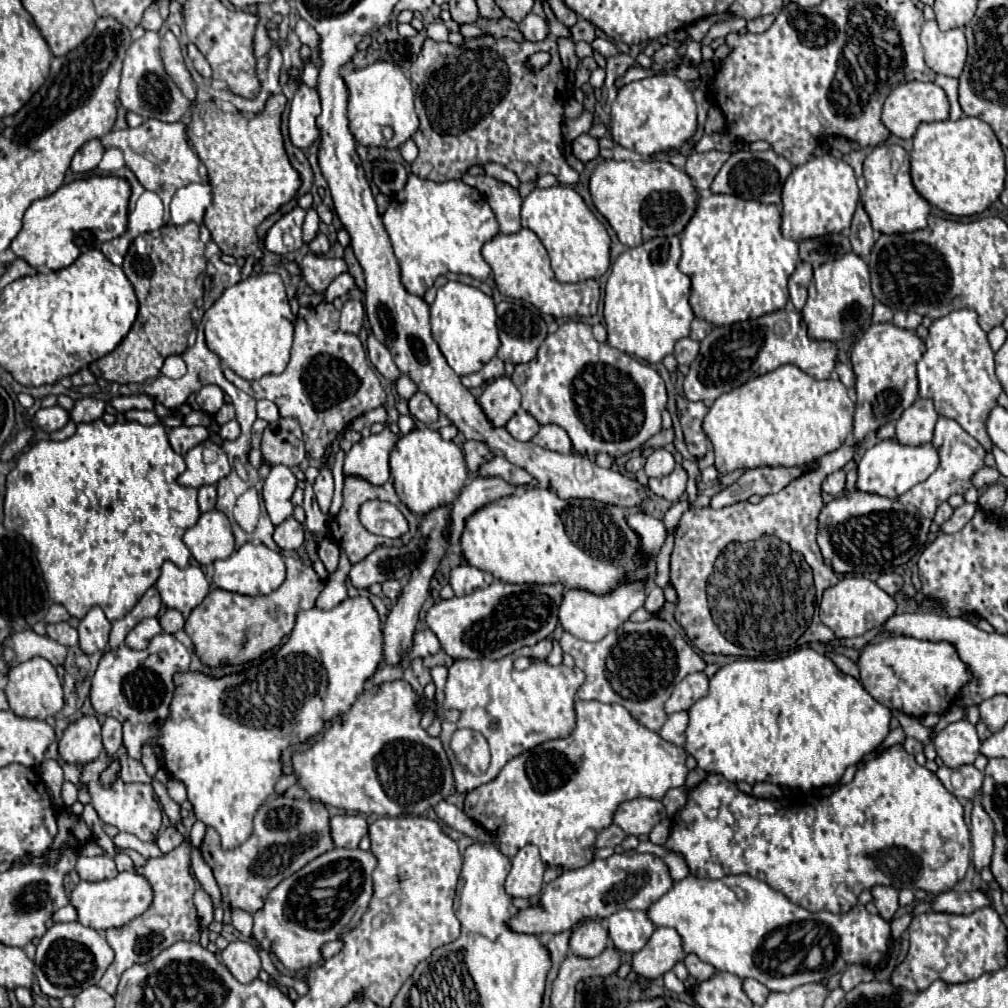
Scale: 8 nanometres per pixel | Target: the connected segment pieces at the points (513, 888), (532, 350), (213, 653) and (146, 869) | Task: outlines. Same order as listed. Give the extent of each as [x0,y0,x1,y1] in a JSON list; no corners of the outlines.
[[505,844,545,896],[497,300,547,364],[185,556,325,664],[99,838,199,994]]

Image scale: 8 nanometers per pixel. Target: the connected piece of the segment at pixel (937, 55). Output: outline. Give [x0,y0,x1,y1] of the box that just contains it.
[921,20,967,78]

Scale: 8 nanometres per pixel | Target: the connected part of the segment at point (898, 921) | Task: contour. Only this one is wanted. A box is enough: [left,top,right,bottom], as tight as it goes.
[891,914,911,940]

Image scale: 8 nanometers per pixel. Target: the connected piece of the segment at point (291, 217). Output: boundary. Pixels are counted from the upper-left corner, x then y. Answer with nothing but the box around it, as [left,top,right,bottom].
[265,208,305,254]

